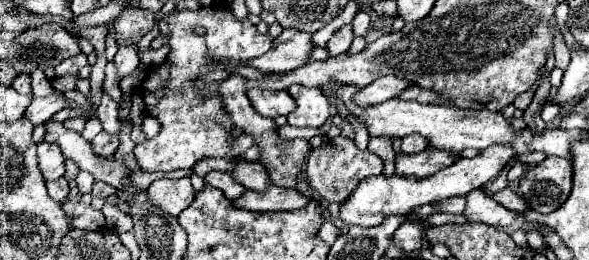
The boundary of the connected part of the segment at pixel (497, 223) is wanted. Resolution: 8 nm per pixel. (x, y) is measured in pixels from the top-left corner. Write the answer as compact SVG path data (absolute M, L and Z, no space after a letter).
M484 190L468 192L464 198L466 198L464 216L468 222L484 222L484 224L490 224L498 230L504 230L506 234L512 234L518 228L522 228L524 232L542 230L540 224L526 222L520 212L512 212L512 210L504 208L502 204L498 204L496 200L486 196Z

